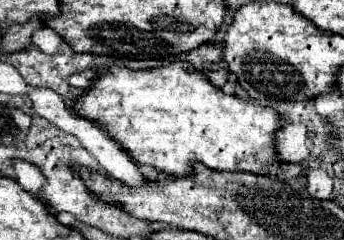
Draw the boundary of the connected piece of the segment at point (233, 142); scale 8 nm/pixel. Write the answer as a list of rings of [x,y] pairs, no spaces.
[[[178,60],[152,70],[128,70],[112,64],[102,70],[102,76],[92,84],[92,90],[80,100],[74,100],[74,110],[82,118],[100,120],[106,132],[124,150],[134,154],[138,164],[154,166],[166,174],[190,176],[198,162],[212,170],[252,174],[264,174],[268,168],[280,168],[284,164],[274,146],[274,136],[282,128],[280,114],[268,106],[256,106],[238,96],[224,94],[204,76],[204,72],[194,70],[186,61]]]

